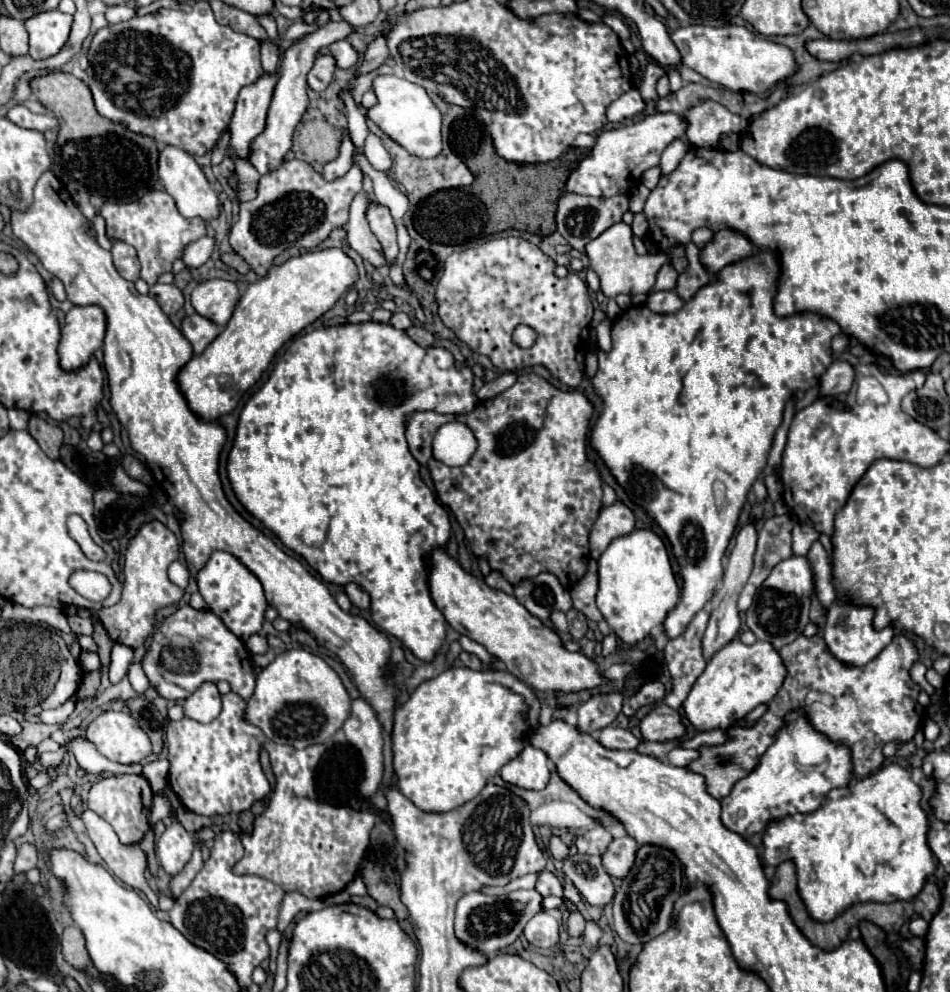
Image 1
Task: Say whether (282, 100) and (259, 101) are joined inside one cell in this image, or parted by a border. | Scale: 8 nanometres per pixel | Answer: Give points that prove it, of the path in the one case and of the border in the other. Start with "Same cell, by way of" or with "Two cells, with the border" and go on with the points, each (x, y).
Two cells, with the border (249, 161), (255, 138), (258, 138), (266, 128), (269, 106), (271, 105), (275, 86), (277, 85), (277, 73)

